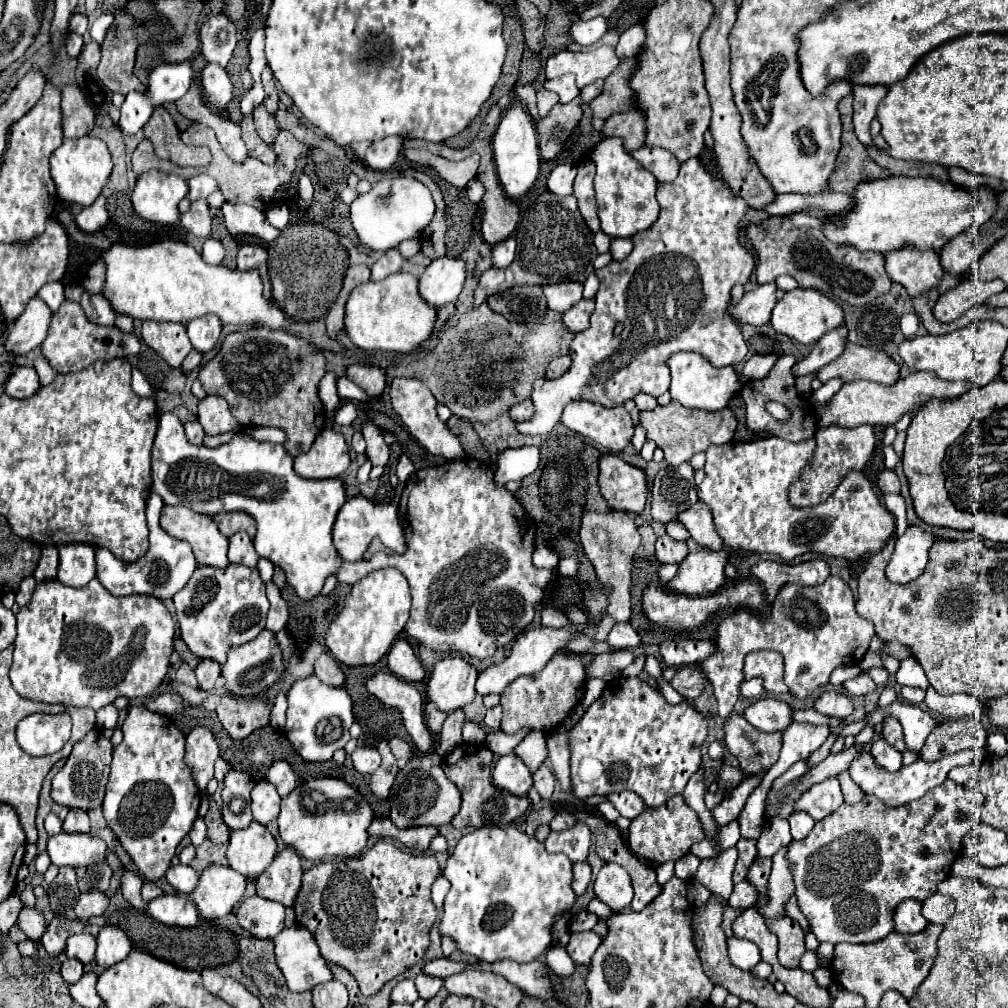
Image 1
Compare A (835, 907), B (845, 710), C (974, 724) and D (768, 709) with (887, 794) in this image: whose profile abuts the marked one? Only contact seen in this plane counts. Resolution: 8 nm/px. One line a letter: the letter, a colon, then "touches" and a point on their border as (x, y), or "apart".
A: touches (909, 800)
B: apart
C: touches (938, 759)
D: apart

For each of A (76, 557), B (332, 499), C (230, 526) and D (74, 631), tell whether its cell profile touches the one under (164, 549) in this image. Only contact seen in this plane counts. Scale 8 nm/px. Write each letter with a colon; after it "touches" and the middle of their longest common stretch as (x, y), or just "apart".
A: touches (95, 562)
B: touches (159, 496)
C: apart
D: touches (126, 595)

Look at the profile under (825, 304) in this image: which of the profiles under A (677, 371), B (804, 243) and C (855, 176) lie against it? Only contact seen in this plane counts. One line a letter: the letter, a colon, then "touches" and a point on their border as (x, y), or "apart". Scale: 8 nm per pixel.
A: apart
B: touches (821, 291)
C: apart

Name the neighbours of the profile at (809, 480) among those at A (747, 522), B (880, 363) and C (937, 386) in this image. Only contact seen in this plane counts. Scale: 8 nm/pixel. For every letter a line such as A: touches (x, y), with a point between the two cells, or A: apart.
A: touches (798, 476)
B: apart
C: touches (846, 427)

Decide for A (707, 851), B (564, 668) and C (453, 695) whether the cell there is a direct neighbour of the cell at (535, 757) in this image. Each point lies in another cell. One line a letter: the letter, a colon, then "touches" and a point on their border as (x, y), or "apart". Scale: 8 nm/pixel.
A: apart
B: touches (540, 730)
C: apart

